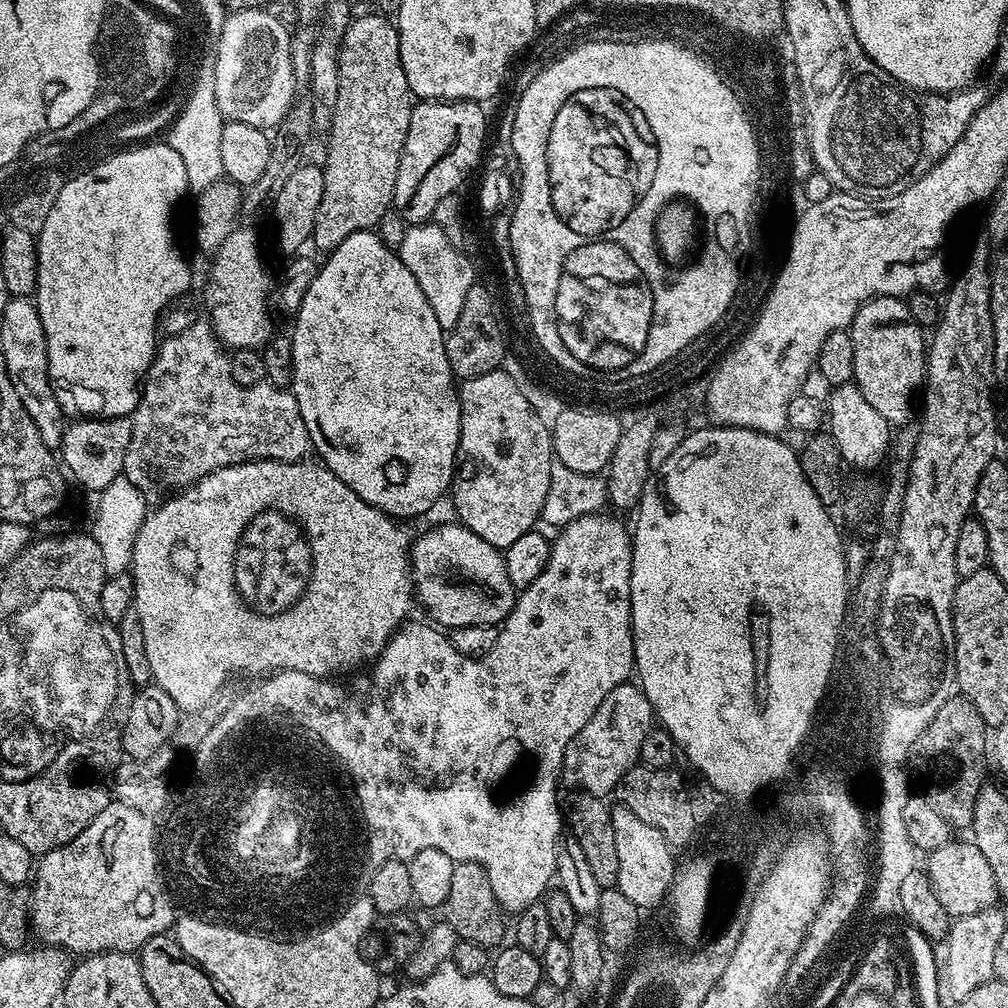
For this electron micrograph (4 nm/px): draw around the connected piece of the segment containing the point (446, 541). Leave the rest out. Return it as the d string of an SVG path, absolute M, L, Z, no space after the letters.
M440 524L413 539L410 563L415 599L441 629L483 624L500 626L516 604L518 590L510 582L510 574L506 574L503 551L478 538L465 524Z

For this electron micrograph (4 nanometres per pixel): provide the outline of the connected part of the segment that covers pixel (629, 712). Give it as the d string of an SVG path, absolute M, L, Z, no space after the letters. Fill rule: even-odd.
M625 682L614 686L610 694L594 710L590 722L574 734L574 738L566 746L562 780L581 793L607 797L607 792L619 789L625 774L637 767L640 760L642 744L646 742L648 733L654 728L652 704L646 698L644 689L636 682Z

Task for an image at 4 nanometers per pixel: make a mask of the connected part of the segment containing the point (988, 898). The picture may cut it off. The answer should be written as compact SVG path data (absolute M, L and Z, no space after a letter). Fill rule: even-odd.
M965 840L948 843L926 856L926 871L934 886L934 894L938 894L938 902L942 902L952 918L986 912L995 909L998 904L996 879L994 870L990 870L990 862L986 862L986 857L975 842Z

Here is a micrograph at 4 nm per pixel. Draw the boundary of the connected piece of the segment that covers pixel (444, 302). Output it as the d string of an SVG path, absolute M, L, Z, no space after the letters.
M431 222L409 227L406 238L402 238L402 246L398 249L406 270L410 270L418 286L422 286L422 294L426 294L426 302L430 302L430 310L434 310L438 326L445 330L450 330L458 322L458 314L462 314L462 305L466 303L466 294L470 294L474 283L472 264L464 254Z

